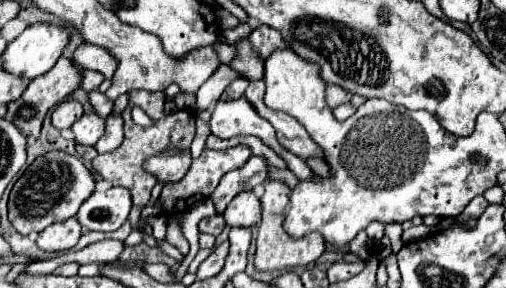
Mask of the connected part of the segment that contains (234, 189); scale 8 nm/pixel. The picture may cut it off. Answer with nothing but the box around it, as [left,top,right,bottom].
[211,157,267,215]

